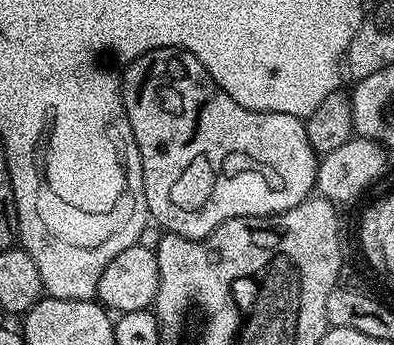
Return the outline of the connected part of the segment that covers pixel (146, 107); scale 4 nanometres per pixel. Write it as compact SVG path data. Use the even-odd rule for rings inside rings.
M155 48L142 54L123 69L122 91L128 125L134 130L134 142L138 142L138 154L142 162L142 186L146 194L148 214L153 221L161 225L165 233L185 236L187 240L202 240L228 220L243 216L277 216L280 212L289 212L294 206L298 206L313 195L318 154L310 146L310 138L304 129L305 121L299 116L281 112L255 112L246 106L238 106L238 102L234 102L234 98L230 98L230 94L222 91L214 82L214 78L210 78L202 62L198 62L198 58L194 58L194 54L190 54L186 49Z

